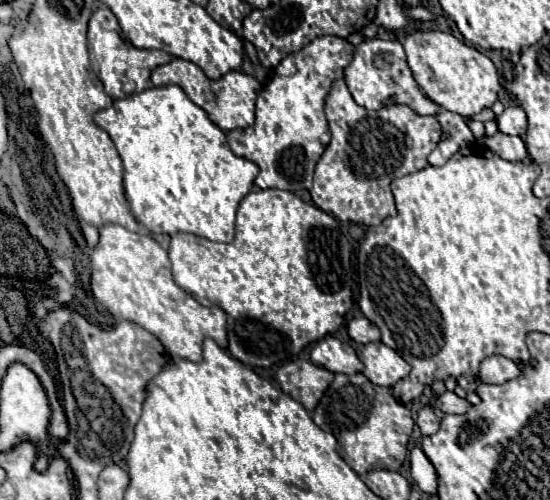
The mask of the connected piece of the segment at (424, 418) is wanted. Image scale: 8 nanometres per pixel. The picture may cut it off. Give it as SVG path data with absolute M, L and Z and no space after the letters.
M427 405L427 407L423 407L423 409L419 411L419 415L417 415L417 425L419 425L419 429L421 429L423 435L433 435L433 433L437 433L437 429L439 429L439 415L435 413L433 405Z

